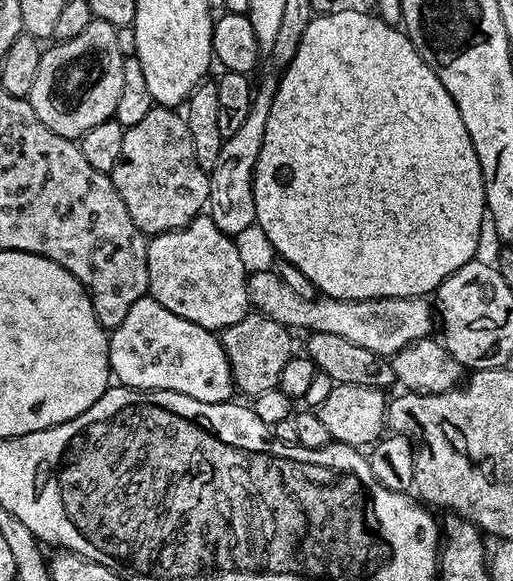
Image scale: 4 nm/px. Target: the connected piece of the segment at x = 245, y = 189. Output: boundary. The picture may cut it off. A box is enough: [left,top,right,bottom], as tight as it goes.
[206,71,280,237]

